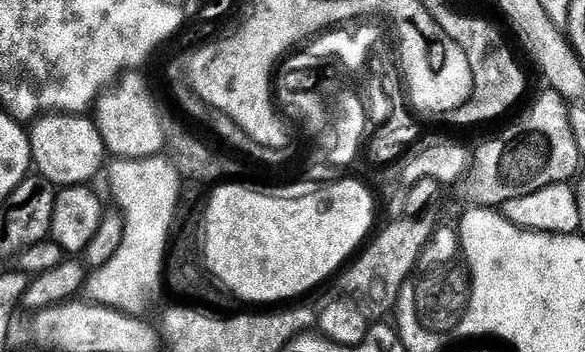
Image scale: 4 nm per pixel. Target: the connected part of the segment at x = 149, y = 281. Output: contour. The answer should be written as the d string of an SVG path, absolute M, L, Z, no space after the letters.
M120 247L118 252L106 264L95 267L89 273L84 287L85 297L93 305L110 307L132 317L143 317L143 313L149 308L153 300L157 298L157 291L160 286L162 288L165 266L166 254L159 251L158 248Z

